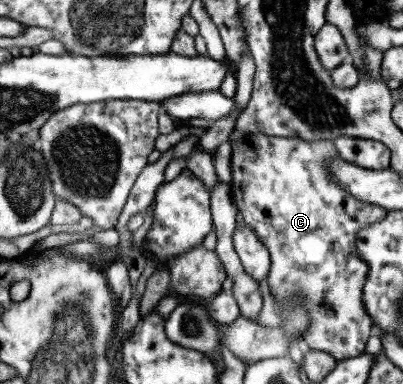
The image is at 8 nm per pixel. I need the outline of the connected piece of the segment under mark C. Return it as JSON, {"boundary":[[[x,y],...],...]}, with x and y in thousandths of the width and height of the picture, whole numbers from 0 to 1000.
{"boundary":[[[613,349],[588,362],[578,372],[571,393],[573,469],[571,492],[576,500],[578,526],[586,544],[598,557],[605,581],[633,609],[643,628],[658,641],[667,667],[667,706],[663,719],[663,742],[667,745],[667,766],[687,789],[697,789],[702,799],[727,799],[732,789],[747,789],[747,799],[762,815],[767,844],[762,854],[744,870],[747,885],[762,896],[762,906],[772,911],[801,911],[824,922],[824,930],[844,940],[846,935],[876,932],[903,917],[906,888],[921,870],[921,828],[911,823],[906,802],[901,802],[898,755],[911,716],[911,690],[896,682],[896,672],[886,672],[886,651],[881,651],[881,625],[888,599],[906,594],[916,583],[940,578],[948,563],[958,560],[958,547],[940,536],[916,534],[908,526],[881,521],[819,453],[809,427],[831,406],[834,391],[829,375],[819,365],[784,367],[742,367],[739,359],[677,357],[653,349]]]}

